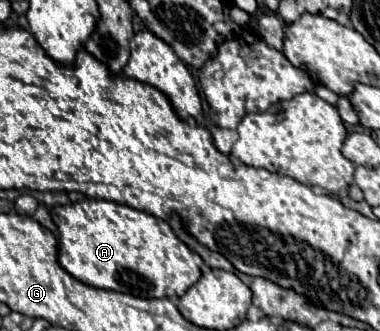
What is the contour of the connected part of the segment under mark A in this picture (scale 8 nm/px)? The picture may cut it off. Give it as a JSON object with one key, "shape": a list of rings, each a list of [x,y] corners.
{"shape":[[[81,200],[71,206],[53,208],[51,216],[59,230],[59,262],[83,284],[139,298],[171,298],[177,302],[201,278],[201,268],[205,264],[203,258],[175,236],[169,222],[159,220],[149,212],[111,200]]]}

